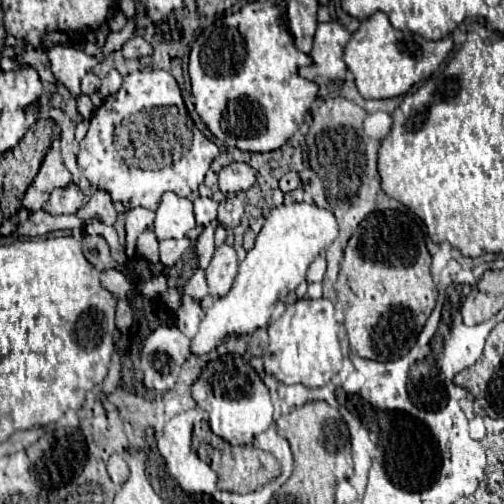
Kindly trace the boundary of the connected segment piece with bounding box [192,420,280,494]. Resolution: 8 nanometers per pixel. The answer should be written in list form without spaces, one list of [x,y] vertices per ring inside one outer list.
[[[198,420],[194,424],[194,436],[192,436],[192,448],[198,454],[200,460],[204,460],[216,474],[218,474],[218,488],[228,490],[228,492],[238,492],[238,494],[248,494],[258,490],[260,486],[266,484],[266,480],[274,480],[280,474],[280,462],[272,458],[272,454],[266,456],[266,452],[256,450],[252,446],[230,446],[226,440],[218,438],[206,420]]]

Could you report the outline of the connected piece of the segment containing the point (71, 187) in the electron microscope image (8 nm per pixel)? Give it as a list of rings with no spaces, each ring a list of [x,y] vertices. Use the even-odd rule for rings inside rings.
[[[72,182],[66,188],[56,188],[50,194],[50,200],[44,206],[44,210],[50,212],[50,214],[76,214],[82,208],[82,204],[84,204],[82,200],[84,200],[84,194]]]

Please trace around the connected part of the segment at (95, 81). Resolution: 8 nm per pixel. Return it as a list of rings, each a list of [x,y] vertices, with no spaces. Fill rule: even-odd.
[[[88,72],[88,74],[82,78],[82,94],[92,96],[94,92],[98,92],[98,88],[100,88],[100,78],[94,76],[92,72]]]

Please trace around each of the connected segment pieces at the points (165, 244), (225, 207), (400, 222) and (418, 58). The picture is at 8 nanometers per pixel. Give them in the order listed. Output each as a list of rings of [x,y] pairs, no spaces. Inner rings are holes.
[[[196,225],[190,231],[190,236],[186,236],[182,240],[162,240],[160,242],[160,262],[164,266],[174,266],[178,262],[178,258],[184,254],[184,250],[188,248],[188,244],[196,240],[203,229],[203,226]]]
[[[228,198],[218,208],[218,220],[226,228],[236,228],[244,216],[244,204],[238,198]]]
[[[402,204],[364,218],[346,246],[334,290],[344,306],[344,326],[352,354],[376,362],[406,356],[416,344],[438,296],[430,274],[422,220]]]
[[[376,12],[360,22],[360,28],[352,34],[344,48],[344,62],[356,78],[362,98],[394,98],[406,94],[414,84],[428,80],[446,60],[452,46],[452,36],[446,36],[440,42],[430,42],[420,34],[396,30],[384,12]]]

